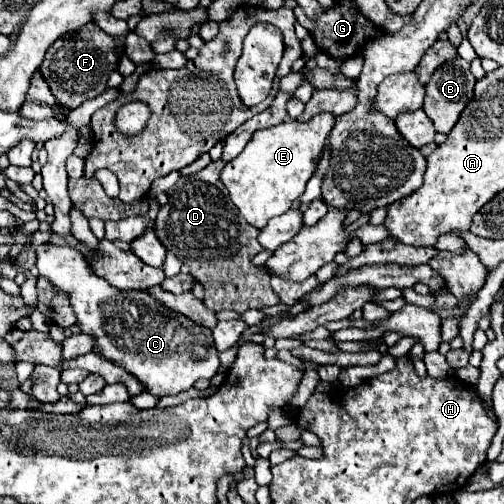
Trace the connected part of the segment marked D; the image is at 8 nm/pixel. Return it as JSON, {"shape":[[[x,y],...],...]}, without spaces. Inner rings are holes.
{"shape":[[[219,159],[219,161],[211,161],[205,169],[201,169],[195,175],[179,177],[179,181],[167,191],[169,201],[157,213],[155,235],[165,245],[165,249],[175,253],[183,261],[187,271],[201,281],[201,285],[205,287],[205,299],[203,301],[207,303],[209,309],[213,309],[213,311],[233,309],[237,313],[245,313],[247,309],[261,309],[261,307],[277,305],[279,299],[271,291],[269,275],[263,269],[251,265],[251,257],[257,255],[259,251],[263,251],[257,243],[259,229],[251,227],[239,215],[239,209],[229,199],[229,193],[219,179],[219,173],[221,173],[223,167],[225,167],[225,163]]]}

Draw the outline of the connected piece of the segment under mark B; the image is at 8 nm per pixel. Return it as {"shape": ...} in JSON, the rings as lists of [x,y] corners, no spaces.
{"shape":[[[460,56],[447,61],[435,70],[426,86],[425,107],[423,109],[439,133],[449,133],[453,129],[461,111],[465,109],[465,105],[473,97],[473,85],[475,85],[475,77],[471,75],[470,63]]]}

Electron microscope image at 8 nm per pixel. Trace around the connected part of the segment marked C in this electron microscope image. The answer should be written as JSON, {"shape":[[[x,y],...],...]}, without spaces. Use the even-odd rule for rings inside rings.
{"shape":[[[39,245],[37,247],[37,269],[43,277],[47,277],[53,287],[67,291],[71,299],[71,307],[77,315],[77,325],[83,333],[89,333],[95,341],[93,353],[99,353],[101,357],[107,357],[109,361],[115,361],[119,367],[127,369],[131,375],[135,375],[149,393],[157,397],[165,395],[177,395],[189,387],[195,385],[197,379],[211,379],[219,367],[219,353],[213,345],[211,329],[201,327],[197,323],[191,323],[181,313],[175,313],[173,309],[167,309],[165,305],[159,305],[147,291],[119,291],[111,287],[105,279],[99,279],[89,269],[85,257],[73,249],[73,247],[53,247],[53,245]]]}

